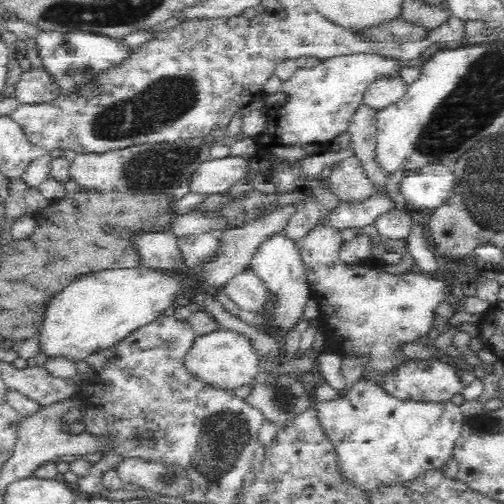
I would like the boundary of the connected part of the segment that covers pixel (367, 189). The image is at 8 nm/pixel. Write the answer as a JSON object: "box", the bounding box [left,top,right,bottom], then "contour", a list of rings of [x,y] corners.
{"box":[327,155,373,202],"contour":[[[354,155],[334,164],[327,178],[329,190],[340,202],[361,201],[373,194],[361,162]]]}

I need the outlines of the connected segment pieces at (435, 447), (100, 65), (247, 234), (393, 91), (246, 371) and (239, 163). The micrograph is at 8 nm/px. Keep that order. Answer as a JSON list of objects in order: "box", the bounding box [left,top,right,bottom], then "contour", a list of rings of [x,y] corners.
[{"box":[310,379,466,491],"contour":[[[363,379],[336,400],[312,400],[310,407],[335,448],[338,469],[363,491],[382,483],[412,480],[428,469],[440,470],[453,457],[454,444],[466,420],[451,400],[402,400]]]},{"box":[36,31,132,94],"contour":[[[42,31],[36,36],[39,57],[44,70],[60,84],[60,94],[73,91],[78,85],[86,84],[97,72],[110,65],[117,65],[132,50],[126,50],[117,39],[91,32]]]},{"box":[202,205,298,288],"contour":[[[280,205],[277,209],[272,210],[272,212],[248,221],[240,228],[226,229],[222,236],[220,236],[220,248],[218,248],[216,258],[212,262],[204,264],[204,268],[202,268],[202,282],[212,288],[223,287],[234,276],[238,276],[238,274],[247,270],[261,244],[264,244],[266,240],[272,239],[272,236],[283,232],[286,224],[288,224],[288,221],[296,212],[298,212],[297,205]]]},{"box":[361,75,407,112],"contour":[[[382,75],[370,81],[363,92],[361,104],[377,112],[394,104],[407,89],[406,84],[400,76]]]},{"box":[186,329,260,390],"contour":[[[219,329],[200,336],[193,348],[186,354],[187,368],[208,385],[226,390],[242,386],[252,386],[260,372],[260,358],[253,342],[245,334],[233,330]]]},{"box":[188,155,250,196],"contour":[[[231,155],[203,160],[202,164],[191,172],[188,190],[208,196],[229,189],[244,178],[249,165],[250,159]]]}]

